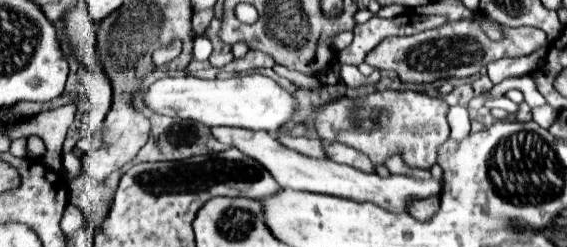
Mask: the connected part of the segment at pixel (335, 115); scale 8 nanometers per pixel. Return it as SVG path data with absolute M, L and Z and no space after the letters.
M375 91L359 97L349 97L349 95L337 95L335 99L327 101L317 109L317 115L313 119L313 127L317 135L323 141L337 141L351 145L365 153L375 165L383 165L387 159L387 153L403 153L403 163L409 167L419 167L419 169L431 169L435 163L429 163L429 155L435 155L439 145L449 139L449 123L445 119L447 113L447 103L437 97L429 97L425 93L417 91Z

